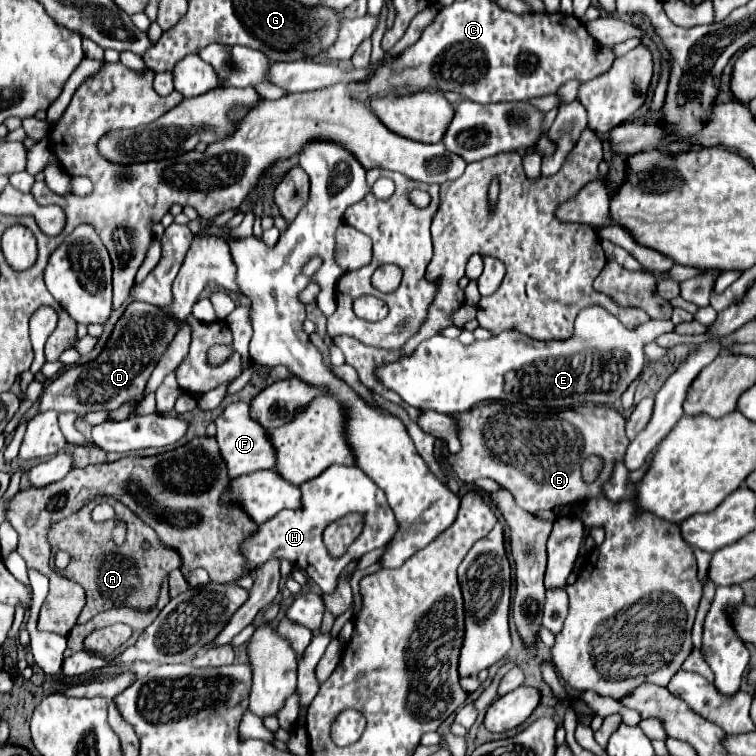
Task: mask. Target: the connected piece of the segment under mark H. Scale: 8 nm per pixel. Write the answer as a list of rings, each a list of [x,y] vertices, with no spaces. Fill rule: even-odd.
[[[329,466],[323,474],[305,482],[301,492],[303,506],[299,510],[281,510],[277,516],[269,518],[255,534],[247,538],[247,542],[241,546],[241,552],[249,570],[255,570],[259,564],[271,558],[287,558],[297,568],[305,570],[323,592],[333,592],[343,568],[351,560],[361,558],[375,548],[383,548],[389,542],[389,536],[393,536],[393,530],[397,530],[397,522],[387,504],[385,492],[357,466]],[[353,512],[363,516],[363,530],[341,558],[333,558],[323,542],[323,530],[331,522],[337,522]]]

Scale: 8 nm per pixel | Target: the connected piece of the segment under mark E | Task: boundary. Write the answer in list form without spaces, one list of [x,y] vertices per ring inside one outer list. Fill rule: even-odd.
[[[587,306],[579,312],[575,332],[567,340],[543,342],[519,330],[505,330],[489,340],[463,346],[437,336],[419,344],[411,356],[377,368],[377,378],[407,404],[445,414],[465,412],[481,402],[495,400],[545,410],[563,410],[587,402],[613,406],[643,370],[643,344],[671,330],[671,320],[649,320],[629,330],[603,306]]]

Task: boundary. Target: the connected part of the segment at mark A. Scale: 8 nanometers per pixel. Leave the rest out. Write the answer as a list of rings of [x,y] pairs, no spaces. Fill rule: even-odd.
[[[101,496],[101,498],[85,504],[77,514],[57,522],[53,526],[53,530],[49,532],[49,542],[51,542],[53,552],[65,550],[71,554],[71,562],[65,570],[61,570],[61,574],[65,574],[71,580],[77,580],[85,588],[87,606],[79,614],[79,622],[87,622],[87,620],[91,620],[91,616],[117,608],[117,606],[135,606],[141,610],[149,610],[157,600],[163,578],[171,570],[181,568],[179,554],[173,548],[163,546],[159,536],[147,524],[143,524],[127,506],[123,506],[121,502],[117,502],[115,498],[109,498],[109,496],[107,498]],[[101,502],[111,504],[115,508],[117,516],[121,520],[125,520],[127,540],[123,546],[115,546],[111,540],[111,528],[115,524],[115,520],[107,520],[101,524],[91,520],[93,508]],[[143,540],[147,540],[151,544],[147,550],[141,548]]]

